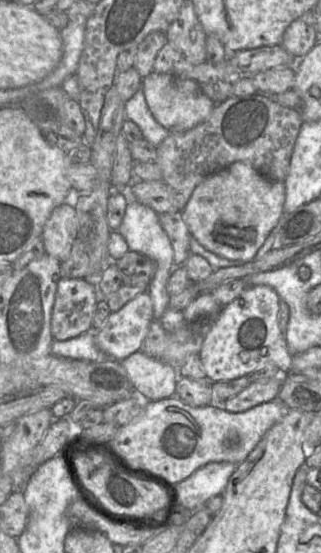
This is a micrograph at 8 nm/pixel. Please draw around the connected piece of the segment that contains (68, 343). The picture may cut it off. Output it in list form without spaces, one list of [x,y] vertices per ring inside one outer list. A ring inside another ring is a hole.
[[[91,329],[78,337],[64,341],[54,339],[51,345],[51,354],[62,358],[87,361],[112,359],[97,347],[95,332],[96,330]]]

